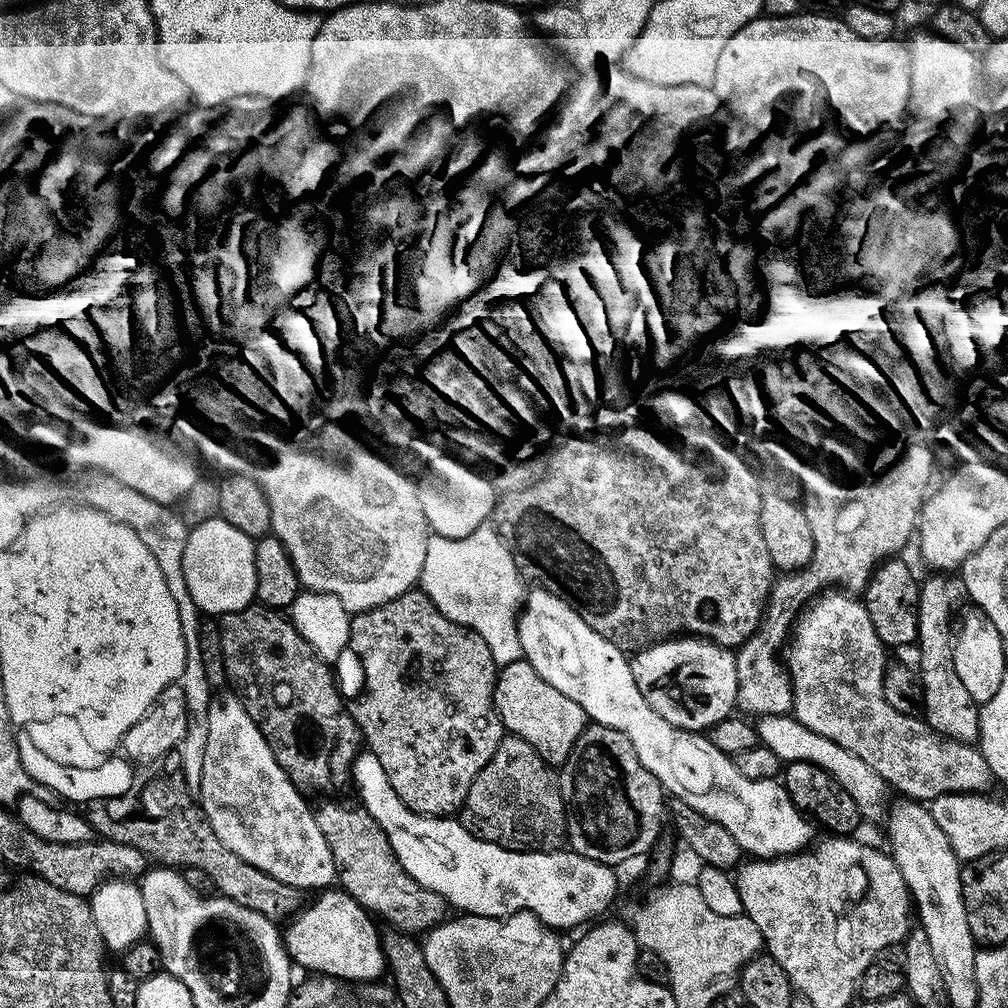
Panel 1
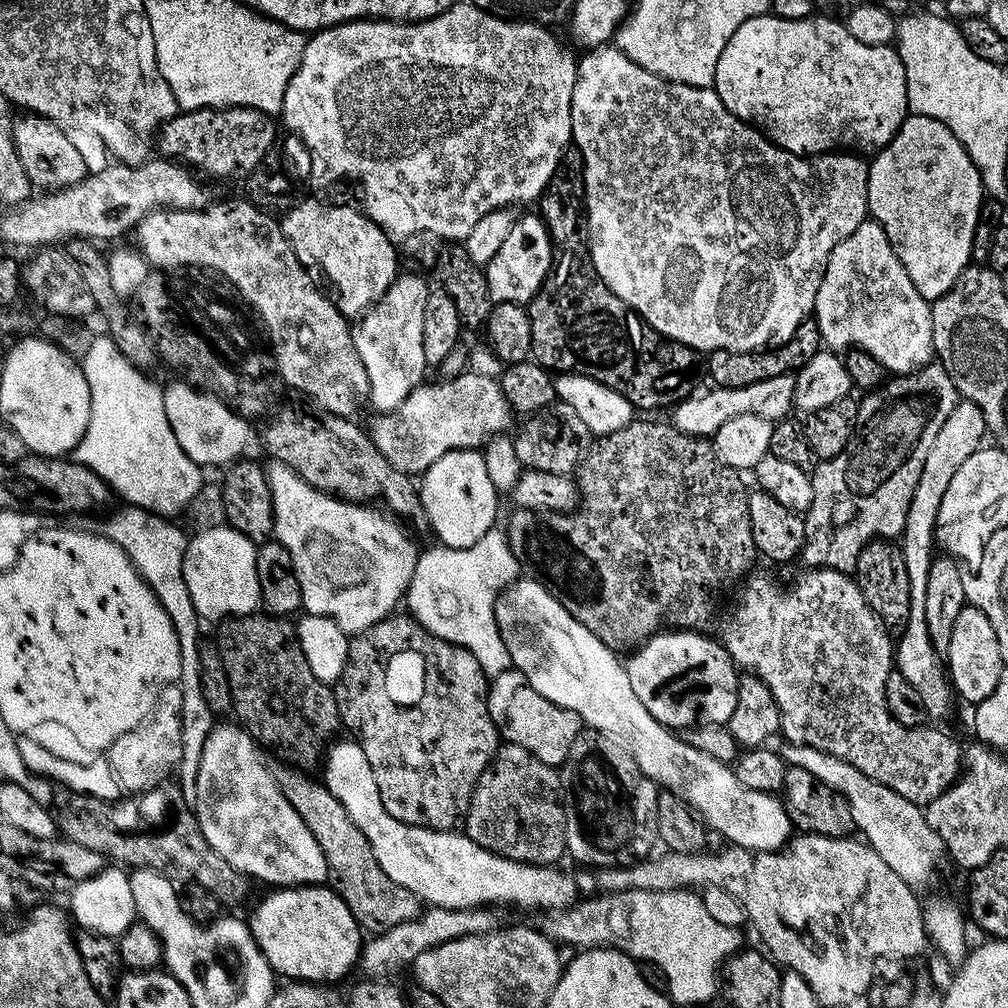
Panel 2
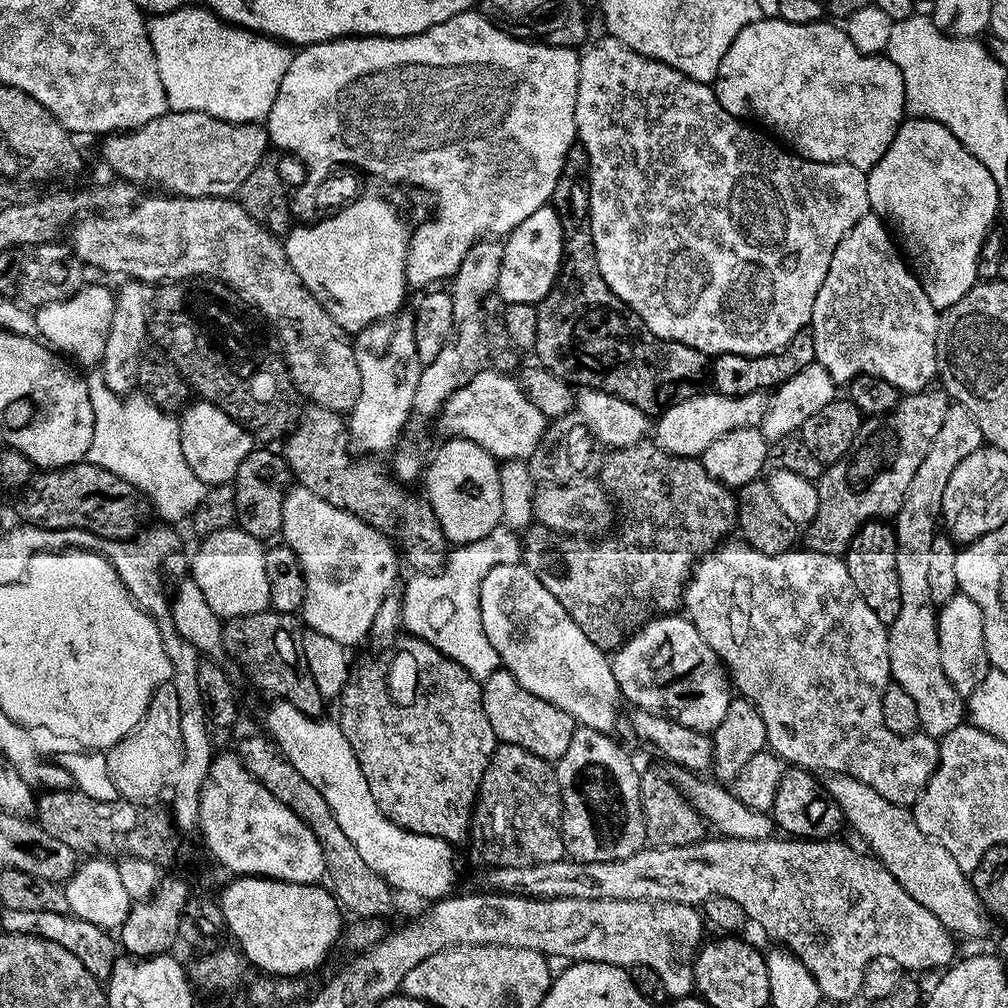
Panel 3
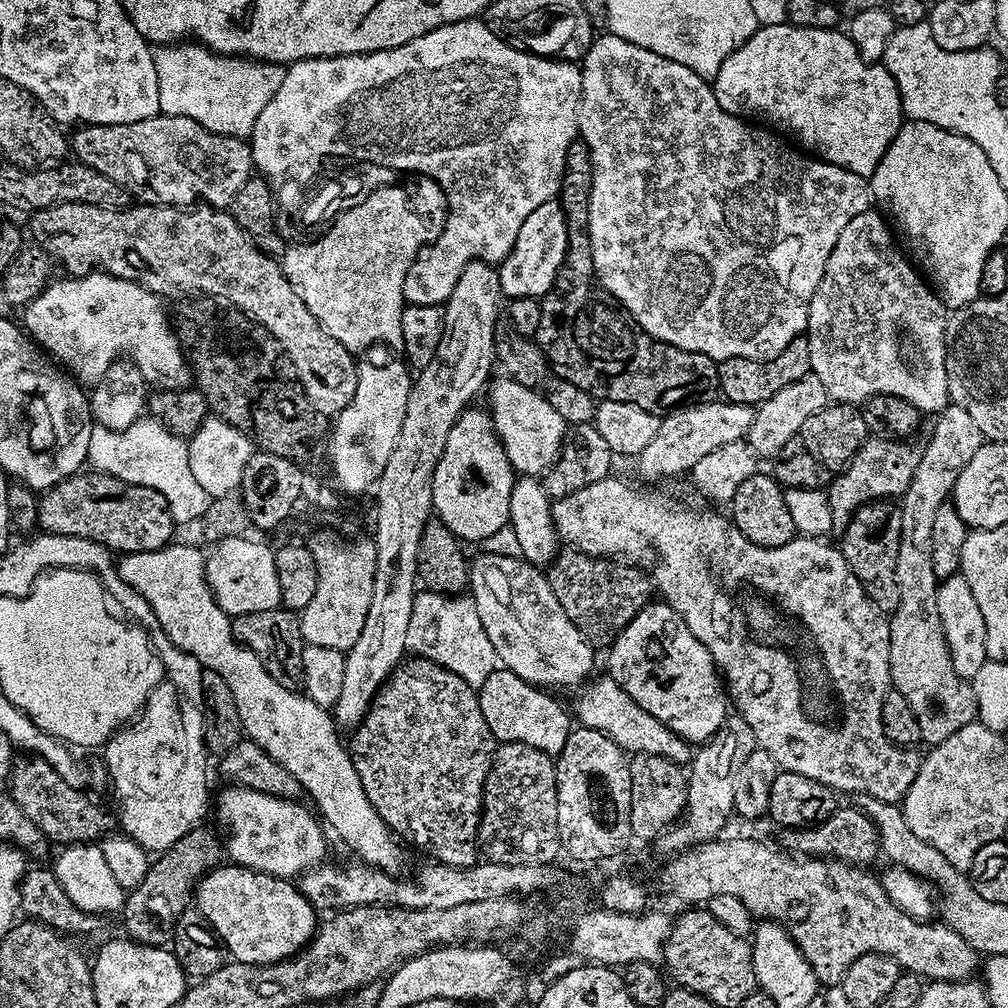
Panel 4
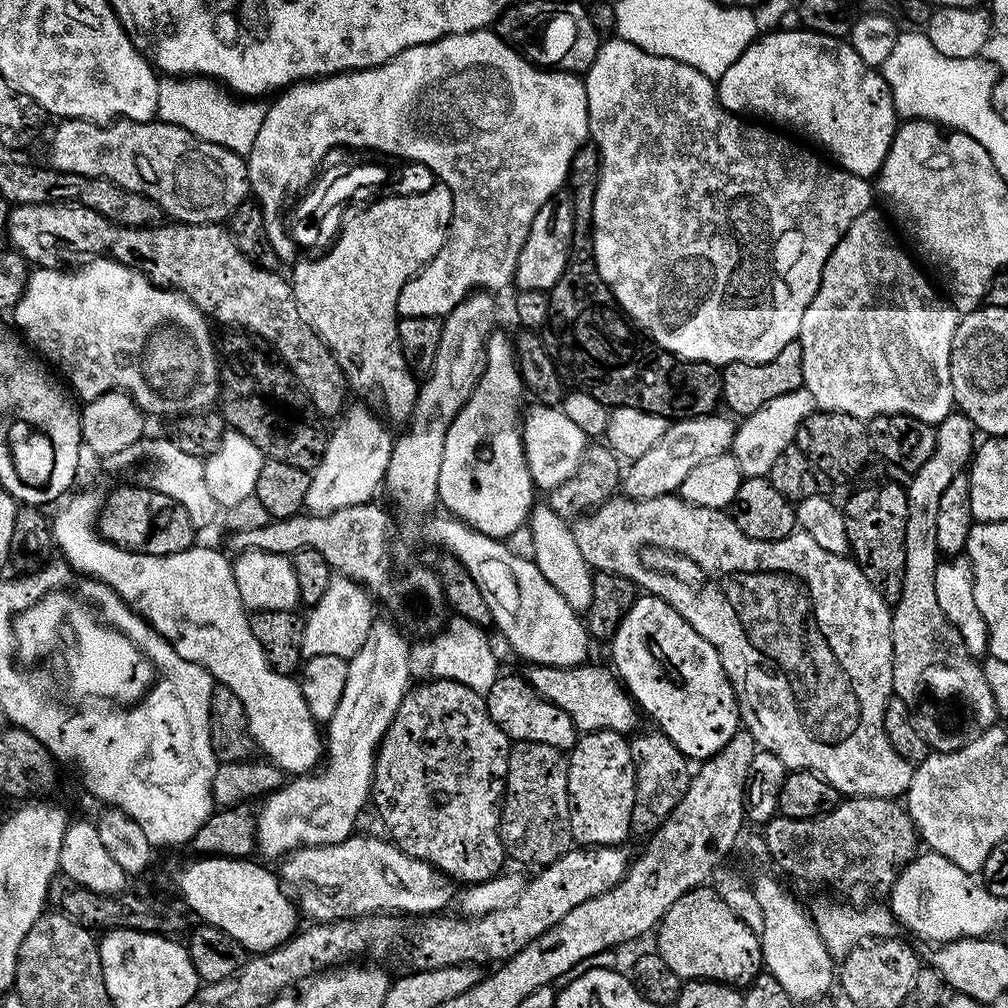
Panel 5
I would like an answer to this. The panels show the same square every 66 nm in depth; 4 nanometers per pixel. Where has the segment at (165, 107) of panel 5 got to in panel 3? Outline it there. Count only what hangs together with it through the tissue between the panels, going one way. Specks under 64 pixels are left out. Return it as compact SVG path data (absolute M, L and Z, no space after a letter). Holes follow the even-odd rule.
M185 6L153 15L148 24L148 37L158 62L158 74L162 74L169 109L173 112L205 112L231 124L250 124L267 117L294 55L289 45L222 20L210 9L199 6Z

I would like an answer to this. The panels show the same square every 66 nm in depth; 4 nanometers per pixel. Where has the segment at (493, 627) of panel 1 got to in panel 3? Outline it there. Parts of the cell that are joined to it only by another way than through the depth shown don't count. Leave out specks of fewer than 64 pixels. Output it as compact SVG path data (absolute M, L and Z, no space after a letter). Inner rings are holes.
M503 526L490 530L486 538L453 547L443 568L433 573L416 572L409 578L408 584L412 589L403 605L403 623L408 628L412 627L417 636L431 637L440 651L463 665L466 672L477 678L487 678L501 667L502 659L484 630L480 613L480 587L490 570L494 570L496 566L519 564L521 560L521 537ZM448 580L456 580L456 584L448 584Z

